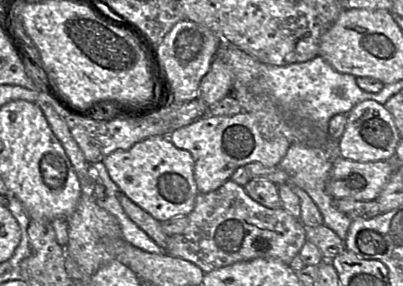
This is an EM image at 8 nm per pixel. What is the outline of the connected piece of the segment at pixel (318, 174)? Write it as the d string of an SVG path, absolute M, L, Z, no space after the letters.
M291 144L279 167L287 173L289 185L303 189L312 198L323 217L323 224L345 241L352 219L335 208L333 198L326 192L325 186L332 168L329 156L314 148Z

